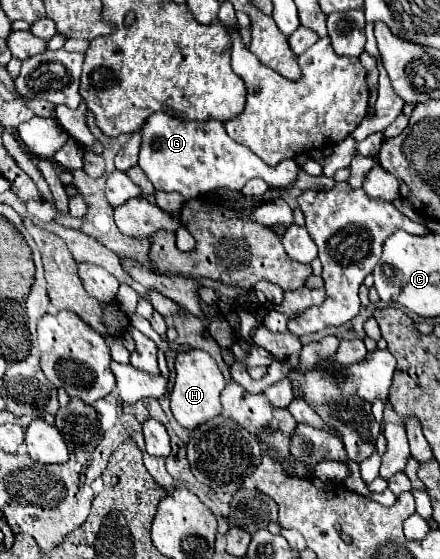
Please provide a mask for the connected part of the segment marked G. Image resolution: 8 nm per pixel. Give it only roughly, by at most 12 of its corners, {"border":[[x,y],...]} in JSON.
{"border":[[154,112],[138,164],[186,200],[252,178],[288,186],[294,160],[264,164],[218,120]]}

